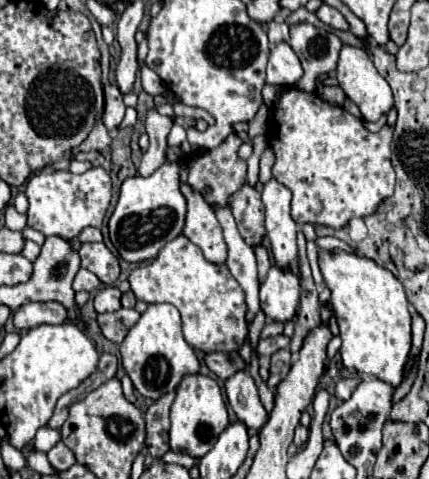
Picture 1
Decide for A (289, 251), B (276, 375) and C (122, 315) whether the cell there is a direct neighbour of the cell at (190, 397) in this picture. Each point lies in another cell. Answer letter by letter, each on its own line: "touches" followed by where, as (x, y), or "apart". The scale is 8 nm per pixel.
A: apart
B: apart
C: apart

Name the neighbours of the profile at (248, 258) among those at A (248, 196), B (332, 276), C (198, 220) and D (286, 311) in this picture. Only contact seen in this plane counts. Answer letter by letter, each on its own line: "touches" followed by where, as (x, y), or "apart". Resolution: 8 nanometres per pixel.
A: touches (238, 229)
B: apart
C: touches (222, 234)
D: touches (259, 298)

